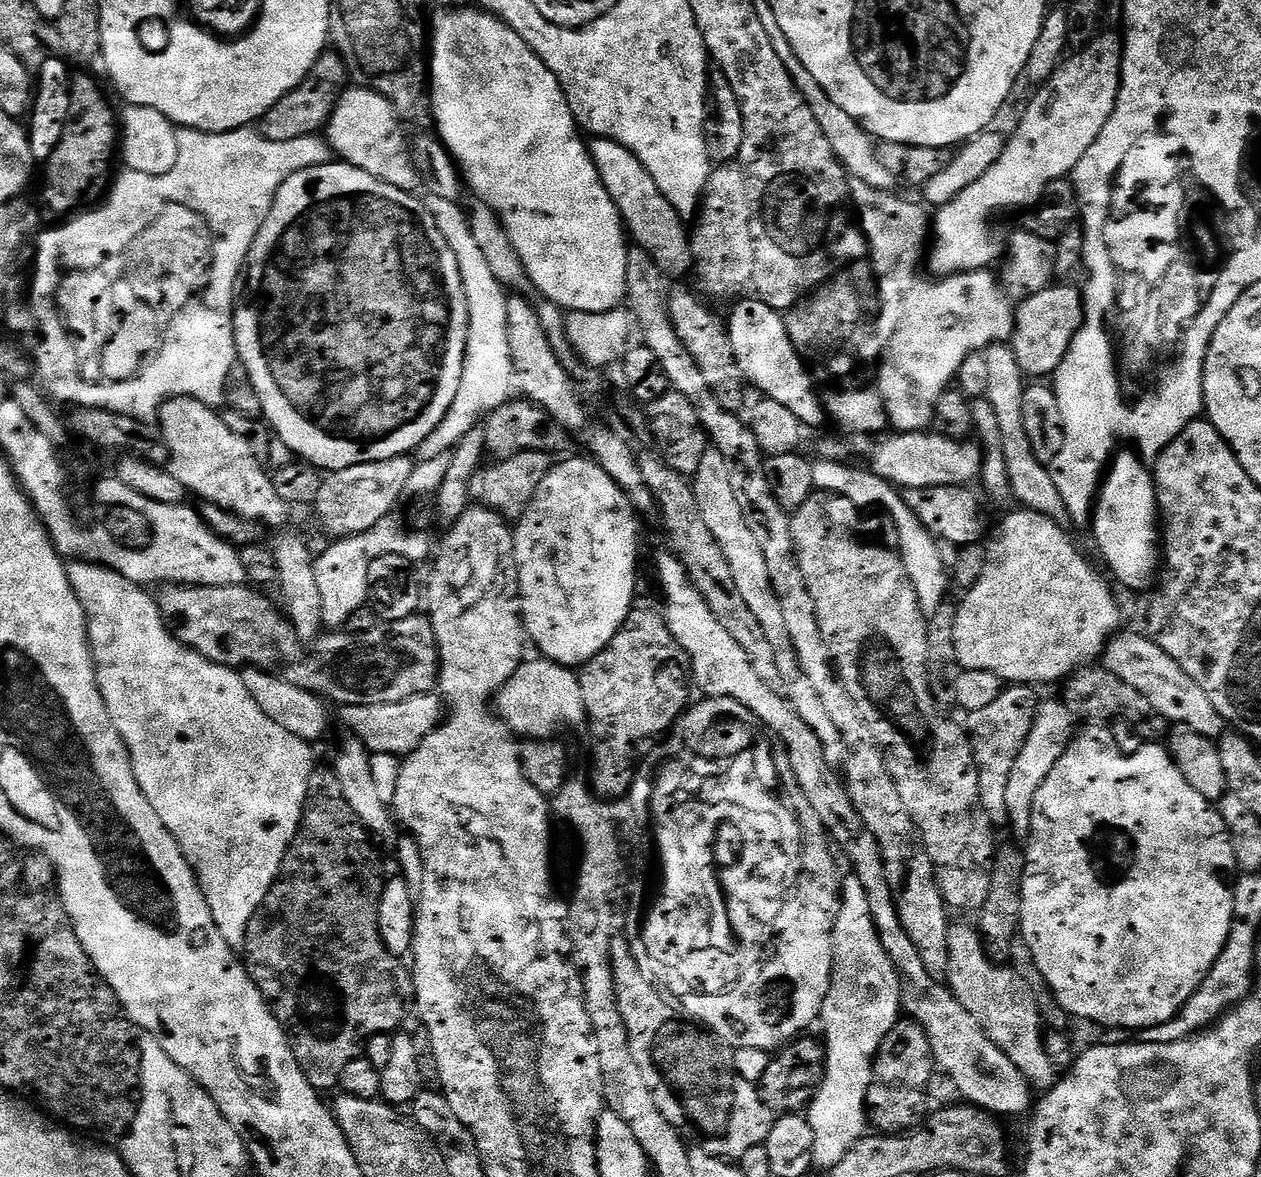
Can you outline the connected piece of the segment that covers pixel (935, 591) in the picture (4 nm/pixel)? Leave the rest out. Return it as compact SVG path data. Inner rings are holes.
M821 460L815 461L812 466L814 484L817 491L838 493L850 499L857 508L866 510L868 506L876 506L888 512L888 518L898 530L898 544L896 545L898 558L906 568L906 574L918 595L919 606L925 617L932 616L935 610L945 603L946 590L950 588L950 576L946 567L946 560L938 547L939 541L929 533L927 528L914 515L913 510L904 505L899 491L888 481L876 476L869 469L856 468L843 461Z

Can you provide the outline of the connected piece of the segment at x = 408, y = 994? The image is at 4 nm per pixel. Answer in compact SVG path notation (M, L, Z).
M331 770L313 771L308 783L308 796L304 799L304 806L304 816L300 819L300 830L292 840L292 845L286 850L280 873L246 926L242 959L254 986L258 986L258 990L264 995L264 1001L271 1008L274 1018L288 1035L288 1044L292 1047L292 1053L302 1074L310 1082L312 1088L325 1090L324 1088L335 1089L339 1085L342 1069L348 1063L361 1059L365 1055L366 1045L371 1036L395 1033L403 1025L400 1023L407 1018L408 1008L410 1012L413 1007L416 991L412 985L411 971L406 967L405 961L401 957L390 954L390 950L386 950L386 946L382 942L382 934L378 930L378 904L386 876L385 873L380 873L380 868L376 865L380 860L379 854L376 853L375 846L377 847L377 845L370 833L361 826L360 819L354 814L354 810L350 810L346 797L342 795L342 786L338 786L335 772Z

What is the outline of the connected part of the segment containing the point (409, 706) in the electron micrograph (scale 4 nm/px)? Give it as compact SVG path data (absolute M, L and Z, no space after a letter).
M421 692L419 696L406 698L402 702L349 704L343 712L348 723L347 731L357 736L369 752L403 758L410 755L442 723L442 700L432 692Z

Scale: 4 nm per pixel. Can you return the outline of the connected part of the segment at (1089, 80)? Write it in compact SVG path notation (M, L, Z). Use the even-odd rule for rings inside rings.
M1119 35L1100 36L1089 39L1081 52L1076 52L1061 60L1056 72L1046 83L1035 89L1036 97L1024 108L1012 137L1004 140L1000 156L976 180L965 183L964 189L953 200L948 200L940 208L936 220L934 216L934 235L930 240L930 251L926 256L926 268L935 277L954 276L957 272L979 272L994 265L1001 259L1005 250L1006 236L1000 233L1000 223L1004 216L1019 208L1031 209L1044 195L1046 186L1067 177L1076 165L1078 158L1090 148L1094 138L1101 133L1118 98L1120 89L1120 61L1122 59L1122 40Z

